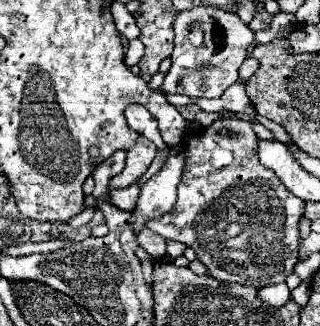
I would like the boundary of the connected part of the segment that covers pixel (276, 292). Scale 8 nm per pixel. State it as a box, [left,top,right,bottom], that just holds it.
[259,284,291,306]

